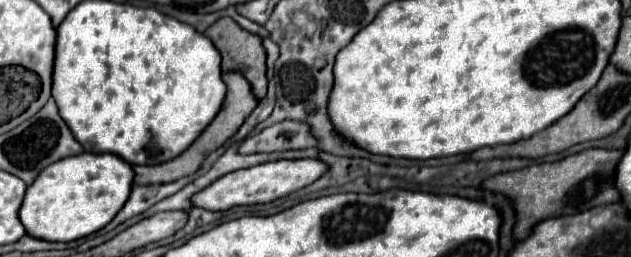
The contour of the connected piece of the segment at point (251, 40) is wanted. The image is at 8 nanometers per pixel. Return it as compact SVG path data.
M222 17L218 19L212 27L206 29L204 33L214 45L216 49L222 53L222 71L240 71L250 83L252 83L252 91L258 99L266 97L268 91L268 79L266 79L266 49L262 45L262 37L248 33L246 29L242 29L232 17Z

